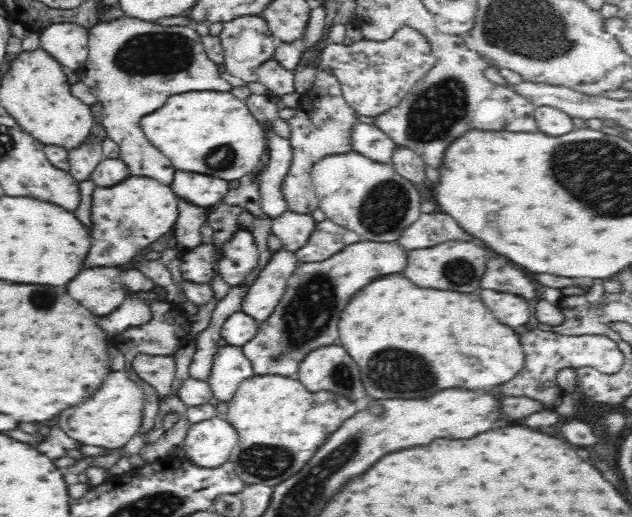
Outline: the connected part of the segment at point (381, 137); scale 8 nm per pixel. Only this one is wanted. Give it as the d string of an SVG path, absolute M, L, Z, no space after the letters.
M362 122L353 127L351 144L355 152L382 164L389 164L400 147L375 123Z

